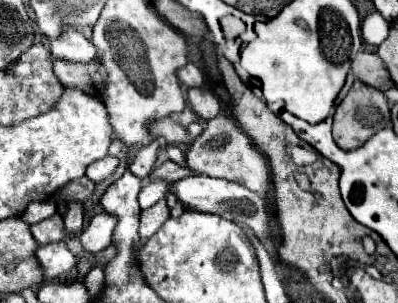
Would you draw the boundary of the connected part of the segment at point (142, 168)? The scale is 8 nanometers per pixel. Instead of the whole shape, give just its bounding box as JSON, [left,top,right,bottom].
[129,142,159,180]

